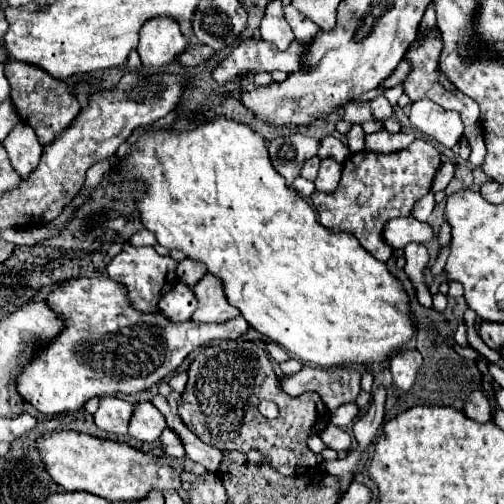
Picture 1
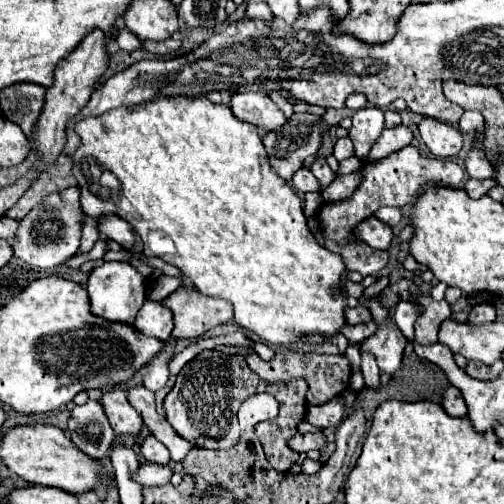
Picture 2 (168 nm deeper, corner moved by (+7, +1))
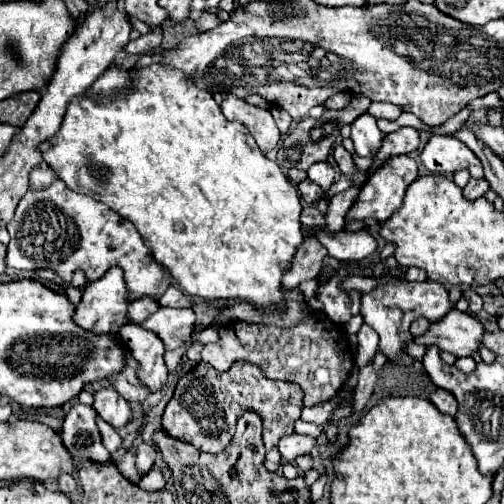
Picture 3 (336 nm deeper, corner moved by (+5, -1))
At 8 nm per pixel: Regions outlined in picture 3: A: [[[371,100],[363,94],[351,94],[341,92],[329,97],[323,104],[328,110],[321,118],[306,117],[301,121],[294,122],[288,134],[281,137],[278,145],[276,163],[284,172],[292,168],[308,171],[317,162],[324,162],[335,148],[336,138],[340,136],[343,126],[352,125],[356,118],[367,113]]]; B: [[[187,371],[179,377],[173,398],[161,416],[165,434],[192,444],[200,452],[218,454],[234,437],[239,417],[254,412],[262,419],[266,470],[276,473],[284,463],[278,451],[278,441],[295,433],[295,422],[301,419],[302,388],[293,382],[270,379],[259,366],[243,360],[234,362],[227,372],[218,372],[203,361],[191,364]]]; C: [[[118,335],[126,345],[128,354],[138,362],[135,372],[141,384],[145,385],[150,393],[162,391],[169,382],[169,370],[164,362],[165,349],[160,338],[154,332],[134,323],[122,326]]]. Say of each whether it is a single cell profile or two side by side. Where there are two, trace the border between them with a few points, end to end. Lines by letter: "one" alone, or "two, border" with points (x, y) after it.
A: two, border (352, 94), (349, 102), (344, 107), (328, 110)
B: one
C: one

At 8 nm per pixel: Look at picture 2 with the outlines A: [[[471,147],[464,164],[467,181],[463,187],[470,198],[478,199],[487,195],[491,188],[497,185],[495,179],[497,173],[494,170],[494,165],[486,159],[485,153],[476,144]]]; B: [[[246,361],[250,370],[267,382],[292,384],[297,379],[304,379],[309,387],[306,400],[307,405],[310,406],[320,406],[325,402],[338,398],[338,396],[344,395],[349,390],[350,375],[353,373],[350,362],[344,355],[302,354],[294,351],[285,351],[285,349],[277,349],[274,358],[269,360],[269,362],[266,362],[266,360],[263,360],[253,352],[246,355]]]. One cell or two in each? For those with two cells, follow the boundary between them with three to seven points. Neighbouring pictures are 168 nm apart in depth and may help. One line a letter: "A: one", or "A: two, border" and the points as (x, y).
A: two, border (467, 177), (481, 178), (494, 179)
B: one

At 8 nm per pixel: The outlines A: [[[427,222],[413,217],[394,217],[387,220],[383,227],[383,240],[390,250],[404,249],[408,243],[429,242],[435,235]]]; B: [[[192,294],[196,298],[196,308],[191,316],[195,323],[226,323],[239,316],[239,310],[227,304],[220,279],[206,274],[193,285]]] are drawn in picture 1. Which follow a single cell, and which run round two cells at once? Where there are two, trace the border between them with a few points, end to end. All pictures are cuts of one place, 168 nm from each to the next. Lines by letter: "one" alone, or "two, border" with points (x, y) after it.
A: one
B: one

